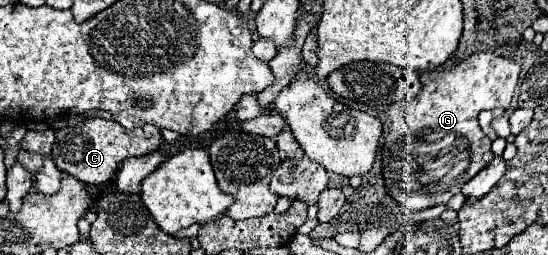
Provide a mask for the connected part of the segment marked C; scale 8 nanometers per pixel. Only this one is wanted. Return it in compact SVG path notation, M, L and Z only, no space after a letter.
M88 119L78 127L66 127L56 131L56 143L52 147L52 159L56 167L64 173L70 173L86 185L106 183L114 177L120 163L128 157L140 157L152 153L160 147L160 131L154 125L144 125L134 131L122 129L120 123L108 119Z

